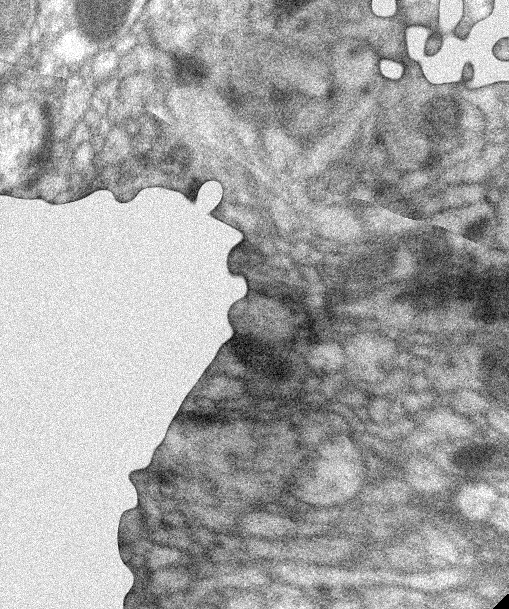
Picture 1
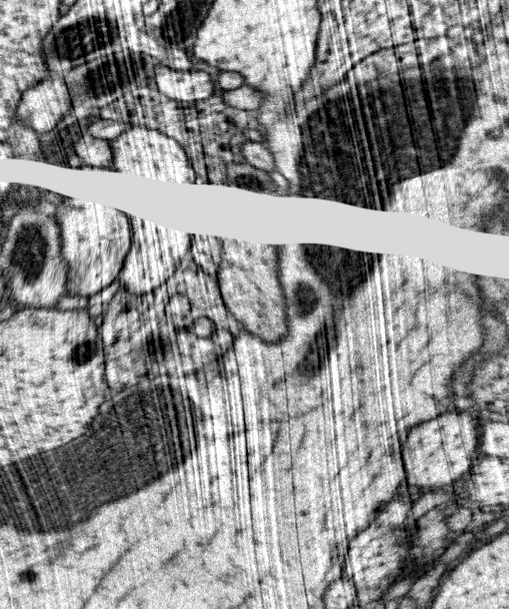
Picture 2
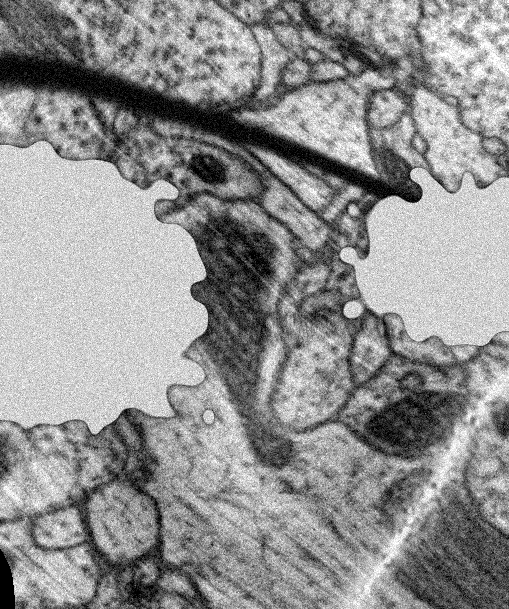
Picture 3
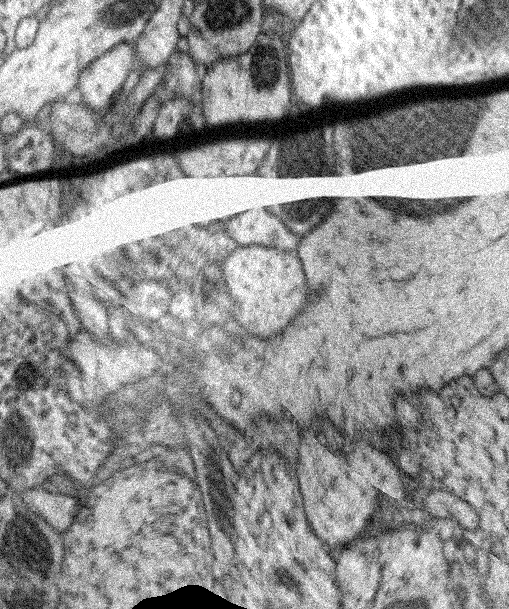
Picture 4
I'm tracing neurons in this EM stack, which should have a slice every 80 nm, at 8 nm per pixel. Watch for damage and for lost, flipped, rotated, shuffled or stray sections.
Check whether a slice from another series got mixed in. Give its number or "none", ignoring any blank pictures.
1

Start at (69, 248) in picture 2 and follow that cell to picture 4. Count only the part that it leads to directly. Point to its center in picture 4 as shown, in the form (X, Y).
(241, 107)

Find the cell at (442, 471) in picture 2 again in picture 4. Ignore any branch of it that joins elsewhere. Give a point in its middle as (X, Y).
(337, 485)

